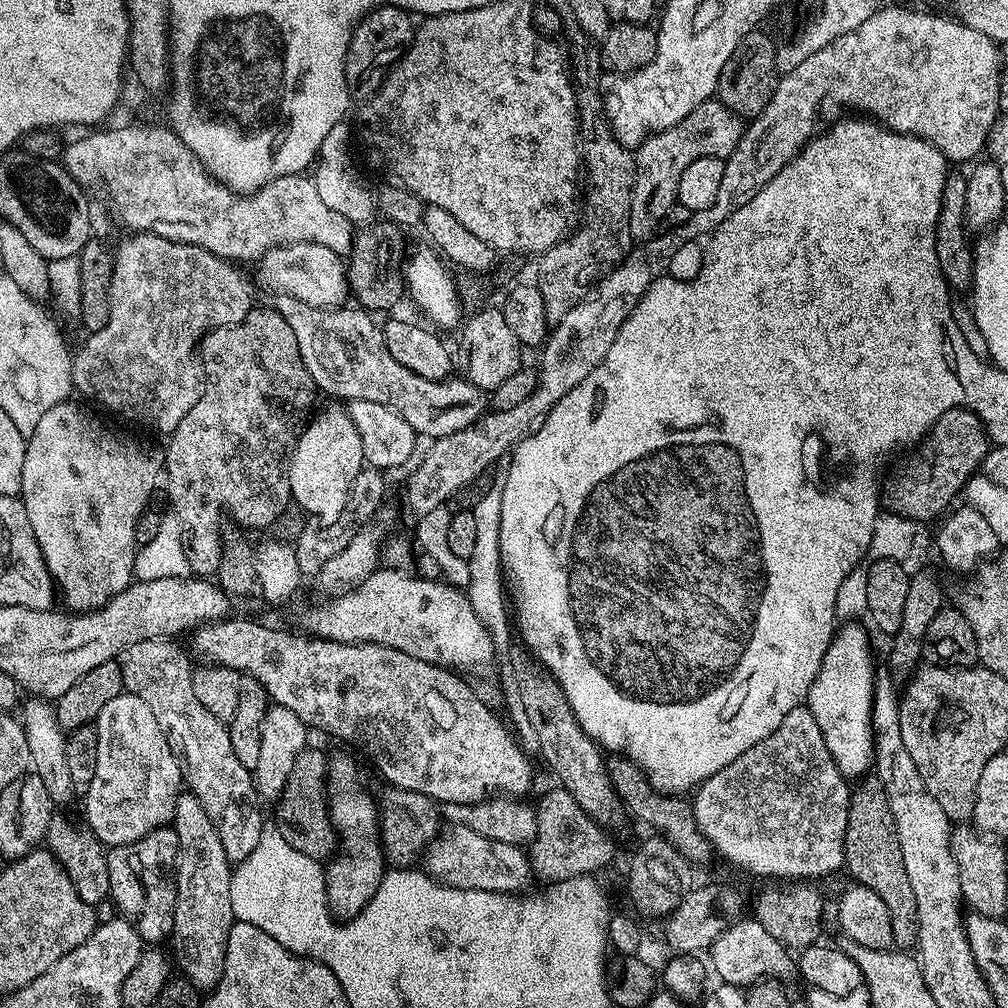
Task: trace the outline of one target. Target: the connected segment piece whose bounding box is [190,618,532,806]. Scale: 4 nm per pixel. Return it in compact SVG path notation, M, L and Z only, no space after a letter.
M225 618L217 620L215 624L201 624L191 633L192 648L190 652L197 661L204 664L217 664L226 666L230 670L239 672L250 678L258 678L262 686L268 692L268 699L272 704L280 704L286 710L294 710L298 718L308 725L309 729L320 732L329 732L337 736L344 744L352 748L360 748L360 752L388 779L387 783L394 788L402 790L414 790L414 794L426 794L437 805L445 804L477 804L483 800L495 797L499 794L504 798L524 798L532 788L532 764L528 752L524 751L518 743L517 737L512 736L504 729L499 718L480 701L480 696L467 684L469 681L463 675L457 674L447 668L441 668L439 664L422 662L418 658L410 658L410 654L402 654L402 650L394 650L390 646L381 644L347 644L346 642L334 642L313 638L308 634L295 636L292 632L283 632L280 628L267 628L256 620L232 620Z

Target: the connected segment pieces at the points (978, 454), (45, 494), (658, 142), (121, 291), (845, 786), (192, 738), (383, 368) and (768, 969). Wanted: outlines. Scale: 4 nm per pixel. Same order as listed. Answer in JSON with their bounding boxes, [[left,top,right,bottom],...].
[[882,408,990,521],[19,402,162,613],[630,98,745,241],[72,232,252,434],[691,706,850,878],[118,638,266,865],[274,295,486,438],[710,918,794,986]]

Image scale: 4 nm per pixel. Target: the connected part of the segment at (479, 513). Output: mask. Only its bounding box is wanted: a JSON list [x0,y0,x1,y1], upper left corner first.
[464,470,514,659]

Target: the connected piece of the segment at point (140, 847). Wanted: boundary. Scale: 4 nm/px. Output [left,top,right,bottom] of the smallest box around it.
[107,826,178,946]

